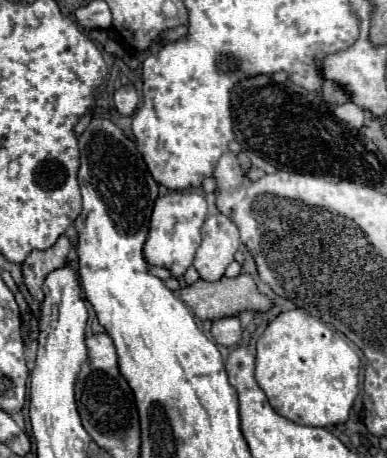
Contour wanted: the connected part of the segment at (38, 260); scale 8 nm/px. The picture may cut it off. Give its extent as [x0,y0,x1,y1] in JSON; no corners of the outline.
[22,236,72,304]

